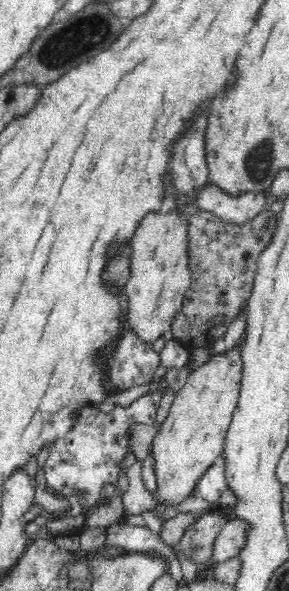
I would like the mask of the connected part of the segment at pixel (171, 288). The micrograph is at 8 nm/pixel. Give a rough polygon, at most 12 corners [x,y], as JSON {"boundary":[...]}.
{"boundary":[[167,204],[131,240],[126,320],[153,343],[190,287],[188,217]]}

